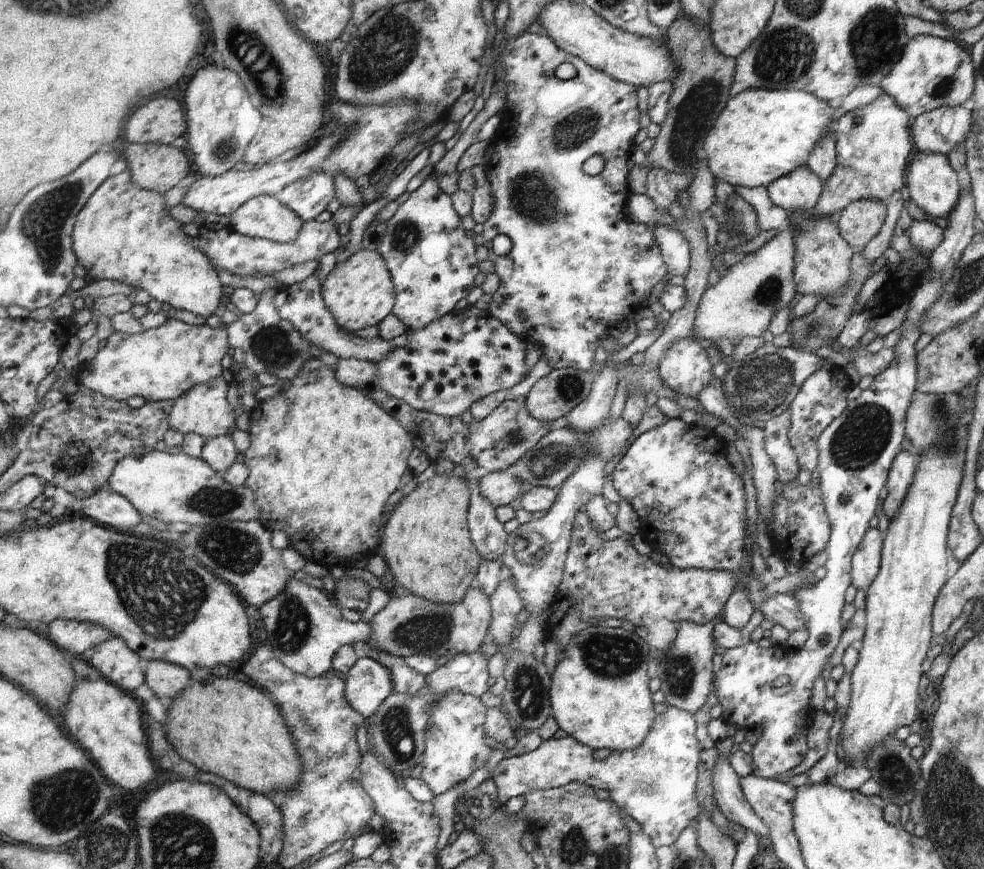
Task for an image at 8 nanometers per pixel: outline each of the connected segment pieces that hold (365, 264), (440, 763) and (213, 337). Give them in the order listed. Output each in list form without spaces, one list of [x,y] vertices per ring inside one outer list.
[[[363,249],[351,255],[330,274],[324,285],[324,298],[332,314],[343,329],[358,332],[364,328],[380,326],[396,308],[398,302],[397,286],[389,263],[381,252]]]
[[[462,690],[446,694],[438,704],[432,706],[421,778],[429,785],[437,799],[450,788],[456,788],[458,784],[472,778],[478,770],[486,768],[494,750],[505,750],[509,746],[490,739],[485,725],[489,709],[482,698],[464,694]]]
[[[169,318],[164,326],[148,329],[141,335],[115,331],[101,351],[83,361],[77,380],[93,391],[120,401],[134,396],[145,398],[148,403],[177,401],[194,386],[227,376],[222,360],[232,349],[226,328],[192,325]]]

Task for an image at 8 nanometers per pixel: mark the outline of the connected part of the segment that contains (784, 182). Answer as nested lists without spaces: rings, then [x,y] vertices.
[[[798,166],[796,170],[781,176],[766,186],[770,200],[782,210],[802,212],[812,210],[822,192],[822,182],[816,178],[808,166]]]

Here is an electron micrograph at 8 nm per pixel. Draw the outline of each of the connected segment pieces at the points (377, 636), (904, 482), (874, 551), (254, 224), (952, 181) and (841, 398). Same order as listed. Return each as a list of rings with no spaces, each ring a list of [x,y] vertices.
[[[478,584],[470,589],[462,602],[454,604],[432,602],[430,598],[408,594],[394,597],[390,606],[382,610],[373,622],[374,636],[368,641],[374,642],[374,646],[378,646],[380,650],[404,658],[426,654],[436,660],[443,656],[452,660],[462,653],[480,652],[482,644],[489,641],[493,625],[493,598]]]
[[[900,450],[888,470],[886,480],[886,488],[888,495],[882,500],[880,509],[888,520],[892,520],[896,516],[896,512],[900,510],[904,498],[906,498],[906,490],[910,490],[910,482],[914,480],[914,473],[918,468],[916,455],[911,455],[906,450]]]
[[[869,528],[858,544],[851,560],[851,584],[866,591],[878,576],[881,564],[883,534],[878,528]]]
[[[262,194],[231,215],[231,226],[239,233],[290,244],[302,234],[306,220],[275,196]]]
[[[917,151],[906,174],[904,192],[908,199],[930,218],[947,218],[948,214],[956,208],[956,202],[960,198],[963,186],[953,166],[950,166],[947,156],[944,154],[926,154]]]
[[[834,367],[818,368],[810,374],[802,383],[800,390],[791,400],[788,412],[790,412],[790,430],[788,431],[790,446],[796,452],[800,470],[813,470],[818,466],[818,448],[816,438],[824,429],[838,418],[847,406],[848,391],[855,379],[851,373],[843,368]]]

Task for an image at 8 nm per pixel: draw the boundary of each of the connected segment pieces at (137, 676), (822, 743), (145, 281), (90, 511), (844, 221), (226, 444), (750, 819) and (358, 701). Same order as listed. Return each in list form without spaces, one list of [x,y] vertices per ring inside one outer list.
[[[112,637],[82,658],[128,693],[136,692],[147,682],[145,661],[124,638]]]
[[[820,709],[814,714],[814,718],[809,725],[808,729],[808,752],[804,757],[804,760],[788,770],[786,774],[778,774],[773,780],[777,780],[781,783],[791,785],[791,778],[794,775],[802,774],[802,772],[808,772],[810,768],[814,767],[827,753],[828,742],[830,738],[830,729],[833,725],[833,715],[825,712],[824,709]]]
[[[125,170],[119,175],[112,175],[109,180],[101,186],[101,189],[90,198],[89,204],[82,210],[81,216],[78,218],[74,234],[75,250],[77,251],[78,258],[81,260],[81,264],[87,270],[88,280],[113,280],[123,282],[130,286],[137,287],[138,289],[146,290],[154,299],[162,303],[166,302],[166,304],[171,304],[172,307],[177,309],[189,310],[194,314],[198,314],[198,316],[210,318],[210,316],[214,316],[214,314],[221,313],[222,300],[224,300],[224,284],[222,284],[222,278],[220,278],[217,268],[213,265],[213,260],[209,258],[208,254],[204,254],[202,250],[198,250],[194,238],[184,233],[184,223],[176,220],[173,215],[170,214],[170,210],[172,210],[172,207],[170,207],[167,202],[167,196],[138,186],[132,179],[131,170]]]
[[[99,490],[94,496],[84,499],[81,513],[96,519],[101,525],[125,532],[130,532],[132,528],[144,522],[142,514],[129,498],[114,490]]]
[[[870,198],[850,202],[837,223],[842,238],[858,251],[880,232],[886,218],[886,203]]]
[[[224,434],[218,438],[208,438],[206,450],[203,458],[206,462],[210,462],[210,466],[214,466],[222,475],[226,470],[230,470],[238,458],[240,458],[236,440],[232,438],[233,434]]]
[[[717,755],[713,768],[714,798],[719,808],[730,823],[739,824],[744,829],[752,830],[762,840],[770,838],[768,826],[745,799],[745,793],[738,782],[740,777],[732,770],[728,756]]]
[[[363,655],[346,675],[346,680],[349,701],[369,722],[390,694],[396,691],[392,672],[378,660]]]

